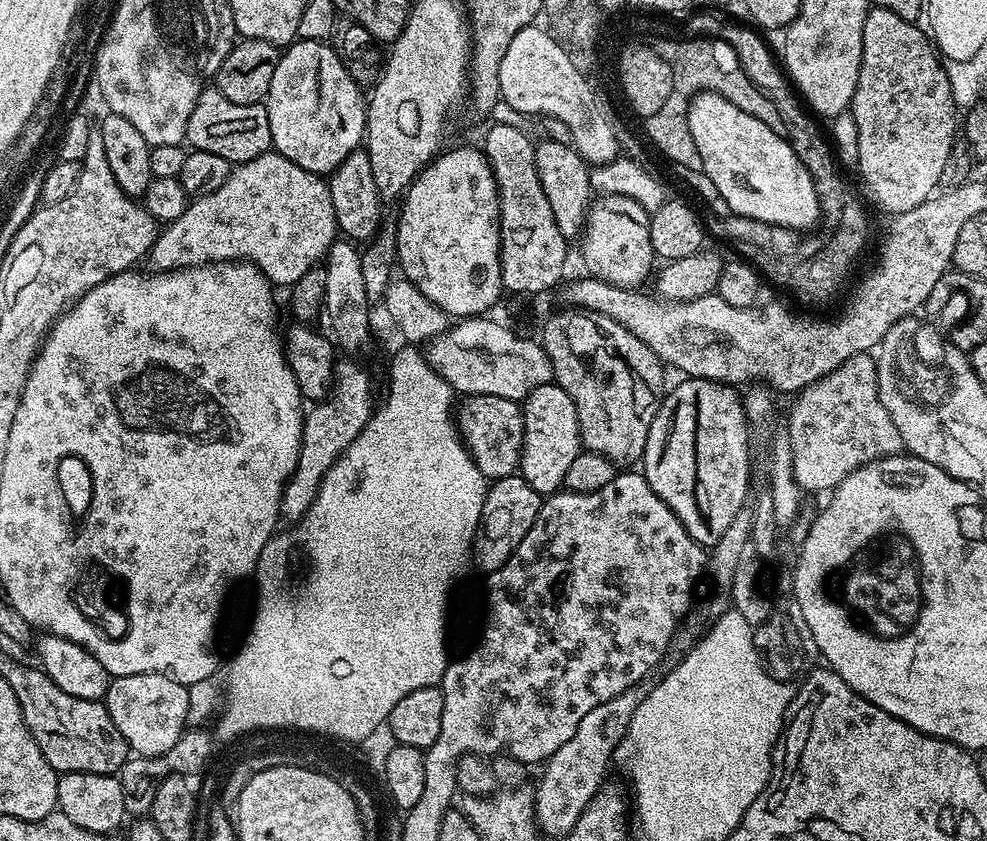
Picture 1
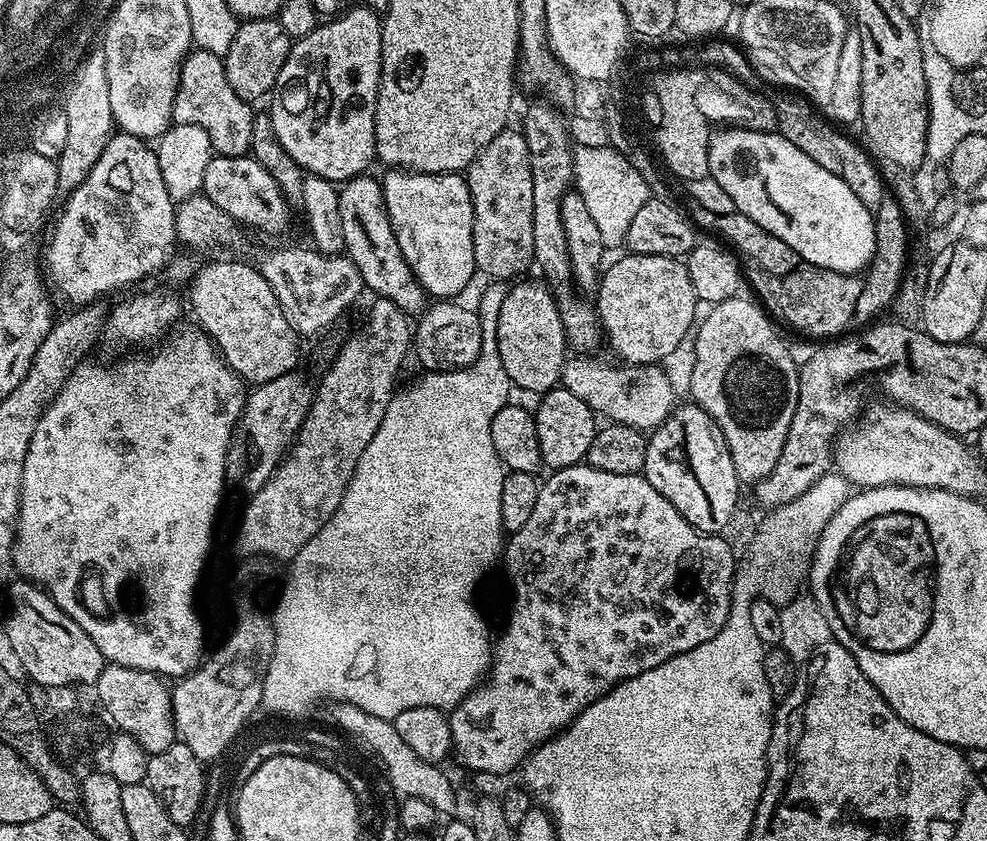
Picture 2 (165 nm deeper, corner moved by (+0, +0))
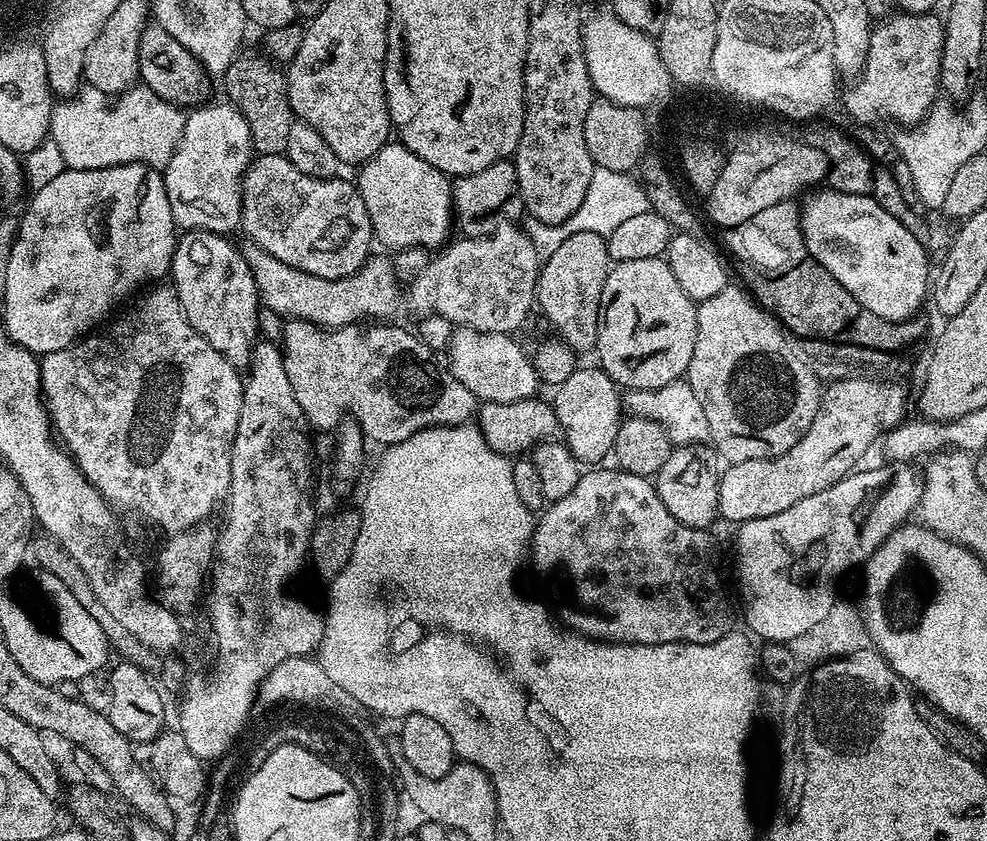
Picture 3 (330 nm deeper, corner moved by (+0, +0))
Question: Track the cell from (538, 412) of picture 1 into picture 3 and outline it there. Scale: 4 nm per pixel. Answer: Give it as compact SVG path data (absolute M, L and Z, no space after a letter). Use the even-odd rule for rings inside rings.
M580 366L555 392L554 407L563 443L579 458L581 465L596 466L607 461L604 459L609 459L622 419L622 392L616 381L599 366Z

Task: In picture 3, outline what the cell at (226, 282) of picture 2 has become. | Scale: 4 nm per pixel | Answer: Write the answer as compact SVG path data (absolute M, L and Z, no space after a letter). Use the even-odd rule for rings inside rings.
M185 231L176 241L170 280L190 326L237 370L244 370L258 339L262 301L243 251L228 240L231 239L219 232Z

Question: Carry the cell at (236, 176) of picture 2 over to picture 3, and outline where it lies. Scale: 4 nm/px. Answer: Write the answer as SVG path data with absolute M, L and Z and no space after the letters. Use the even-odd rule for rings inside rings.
M257 155L241 180L243 210L240 212L241 229L248 234L247 239L273 254L280 262L304 270L315 277L338 278L352 276L368 259L373 243L372 223L366 212L359 189L341 177L322 180L302 174L295 169L287 155Z

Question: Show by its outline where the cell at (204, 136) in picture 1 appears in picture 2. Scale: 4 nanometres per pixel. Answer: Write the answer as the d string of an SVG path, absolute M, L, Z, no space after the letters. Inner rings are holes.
M196 48L188 53L184 64L180 67L180 85L174 98L174 110L172 119L177 124L189 124L190 126L202 126L210 138L213 149L222 156L243 156L252 147L252 138L256 134L256 116L252 112L253 105L249 101L238 98L234 94L234 86L226 78L226 70L222 57L218 54L210 54L206 50Z

